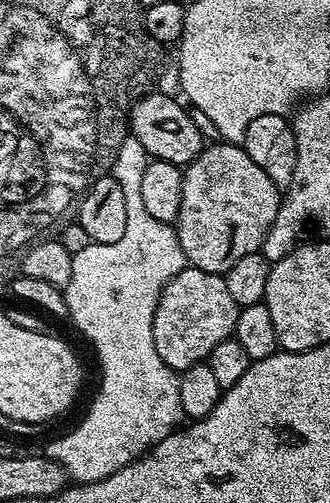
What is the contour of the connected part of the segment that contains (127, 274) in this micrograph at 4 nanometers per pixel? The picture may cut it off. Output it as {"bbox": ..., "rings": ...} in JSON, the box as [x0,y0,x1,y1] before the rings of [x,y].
{"bbox":[43,136,186,483],"rings":[[[131,136],[125,138],[118,148],[118,156],[112,159],[114,180],[118,180],[122,188],[122,200],[126,200],[126,232],[122,240],[115,244],[89,245],[86,256],[76,256],[72,260],[70,284],[63,287],[64,303],[68,306],[67,317],[88,337],[90,345],[96,349],[96,358],[100,361],[100,391],[88,410],[88,415],[81,420],[65,438],[56,438],[45,450],[43,457],[54,460],[68,474],[73,483],[101,482],[106,476],[114,476],[126,464],[147,454],[166,436],[170,436],[174,428],[181,425],[184,413],[182,399],[179,398],[180,379],[177,371],[171,370],[158,356],[158,348],[154,348],[154,312],[160,299],[160,293],[166,284],[178,272],[186,268],[182,244],[178,244],[175,225],[154,220],[146,207],[142,205],[142,175],[146,172],[150,159],[146,148],[138,144]]]}

